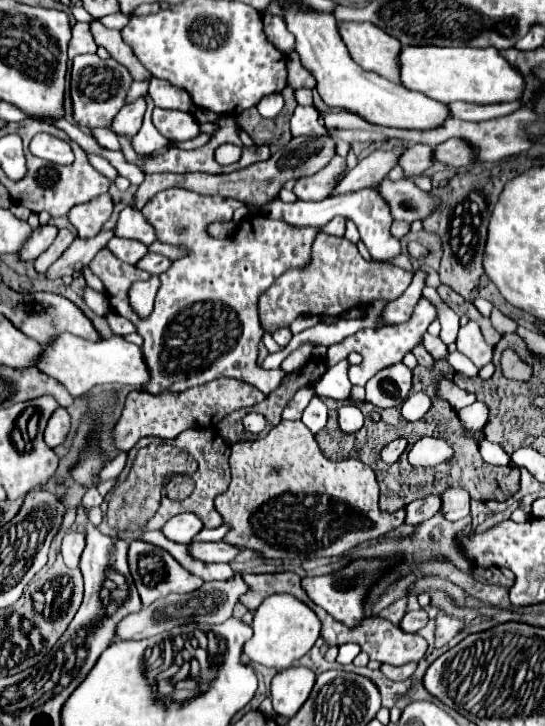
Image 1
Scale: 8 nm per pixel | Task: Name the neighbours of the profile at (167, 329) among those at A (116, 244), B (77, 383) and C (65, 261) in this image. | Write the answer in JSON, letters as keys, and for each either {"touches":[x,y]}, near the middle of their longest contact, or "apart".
{"A":{"touches":[119,258]},"B":{"touches":[147,367]},"C":{"touches":[95,254]}}

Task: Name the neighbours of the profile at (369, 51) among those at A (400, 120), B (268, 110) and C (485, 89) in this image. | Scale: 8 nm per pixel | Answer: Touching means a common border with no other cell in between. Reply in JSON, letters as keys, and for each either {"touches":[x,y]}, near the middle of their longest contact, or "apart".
{"A":{"touches":[358,63]},"B":"apart","C":{"touches":[399,63]}}

